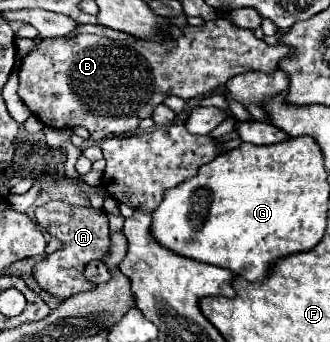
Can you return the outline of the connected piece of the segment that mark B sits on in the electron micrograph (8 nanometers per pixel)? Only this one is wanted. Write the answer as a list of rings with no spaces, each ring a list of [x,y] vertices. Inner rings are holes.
[[[226,18],[204,22],[202,26],[172,26],[172,42],[146,42],[120,30],[112,30],[100,24],[84,24],[84,34],[72,34],[64,38],[40,40],[40,44],[22,58],[18,72],[20,88],[18,96],[32,110],[40,122],[52,128],[76,128],[84,126],[92,140],[104,140],[114,136],[128,136],[138,130],[138,124],[152,114],[152,110],[168,96],[180,96],[184,100],[206,96],[220,90],[230,78],[244,72],[272,74],[278,70],[280,60],[288,58],[294,48],[288,44],[268,46],[258,40],[252,30],[240,30]]]

